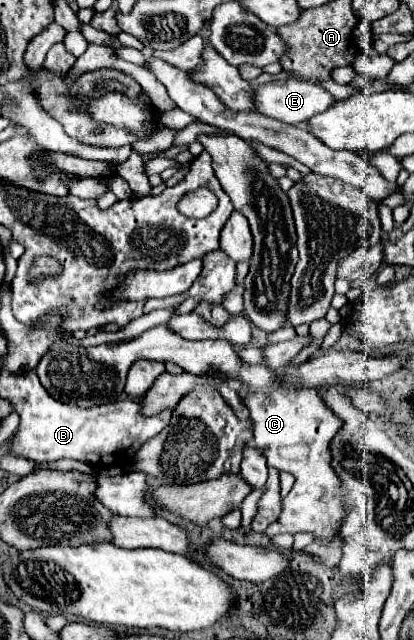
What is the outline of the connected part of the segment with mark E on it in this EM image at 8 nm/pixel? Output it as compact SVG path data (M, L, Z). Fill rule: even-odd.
M285 79L285 81L271 81L265 83L263 87L259 87L255 91L255 105L257 111L277 119L281 123L289 123L289 125L299 125L309 121L311 117L315 117L315 113L323 113L327 107L331 107L335 103L335 97L321 87L319 83L311 83L311 81L299 81L299 79Z

